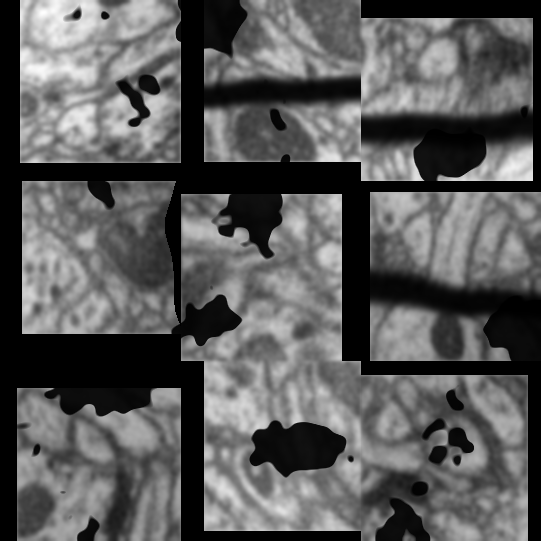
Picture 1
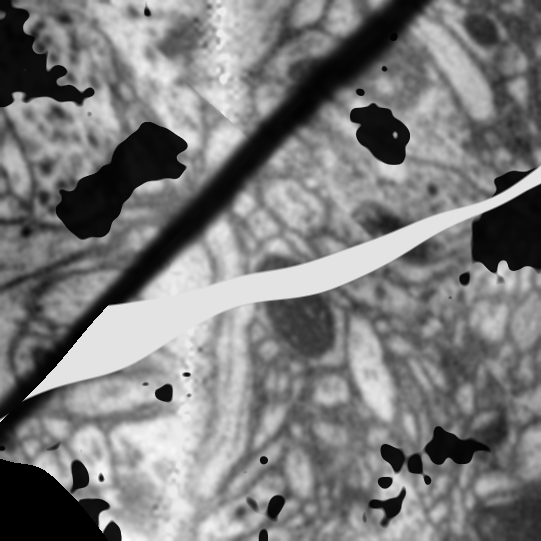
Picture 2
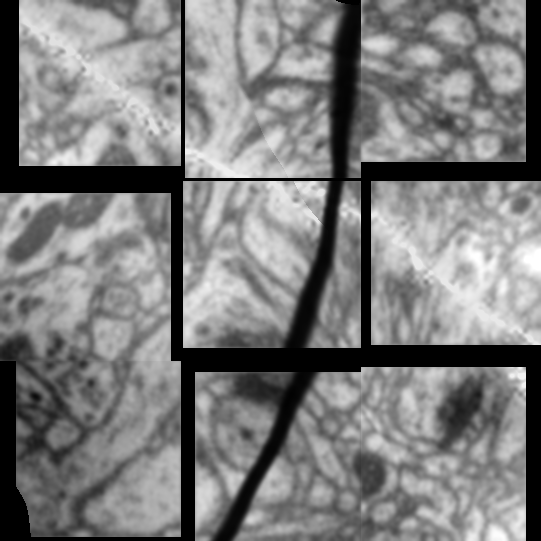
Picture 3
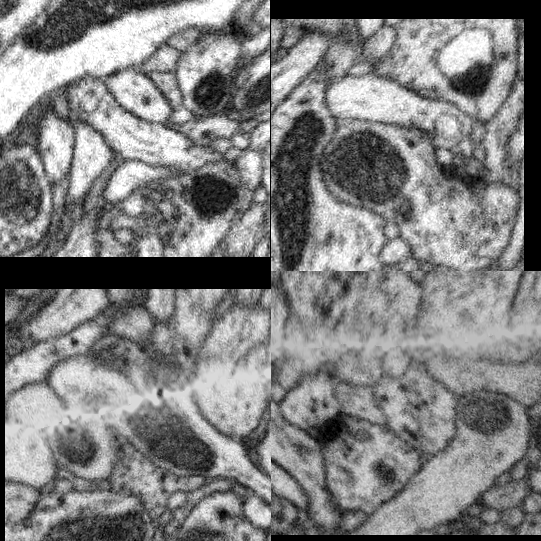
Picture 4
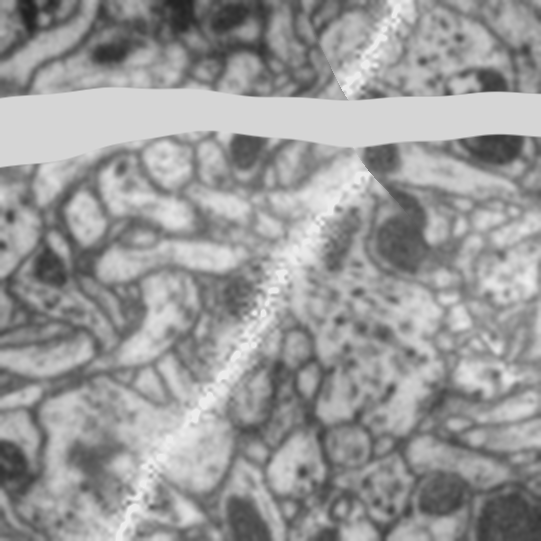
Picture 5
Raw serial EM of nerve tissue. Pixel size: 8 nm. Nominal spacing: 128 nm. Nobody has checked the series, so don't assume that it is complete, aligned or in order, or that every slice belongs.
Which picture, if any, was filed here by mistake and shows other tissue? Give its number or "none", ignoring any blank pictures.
none

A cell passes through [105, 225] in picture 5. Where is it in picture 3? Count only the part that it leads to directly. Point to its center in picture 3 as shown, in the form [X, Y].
[111, 339]

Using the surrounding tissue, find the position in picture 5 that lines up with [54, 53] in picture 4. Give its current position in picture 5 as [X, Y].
[90, 77]

